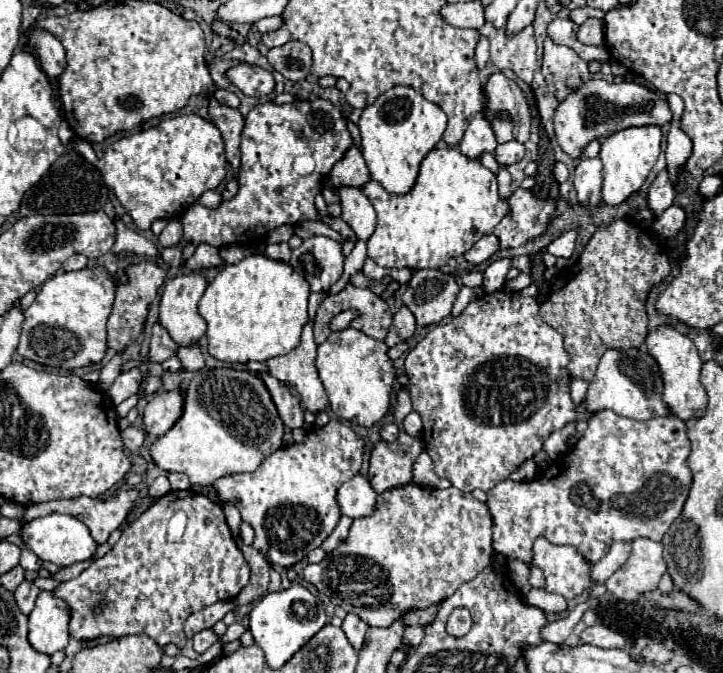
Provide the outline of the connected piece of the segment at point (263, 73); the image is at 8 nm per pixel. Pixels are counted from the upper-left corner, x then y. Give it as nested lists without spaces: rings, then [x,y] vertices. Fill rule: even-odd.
[[[239,64],[227,72],[229,80],[245,94],[245,96],[269,96],[275,90],[275,78],[269,70],[253,66],[253,64]]]

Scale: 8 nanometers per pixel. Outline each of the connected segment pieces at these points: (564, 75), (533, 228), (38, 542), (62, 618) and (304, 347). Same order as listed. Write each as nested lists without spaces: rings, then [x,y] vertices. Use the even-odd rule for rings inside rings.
[[[551,38],[545,40],[543,76],[547,88],[557,96],[557,100],[565,100],[573,90],[579,90],[587,80],[591,80],[587,62],[569,46],[555,44]]]
[[[523,188],[511,194],[509,204],[511,214],[505,216],[493,232],[499,238],[499,248],[519,248],[527,240],[543,234],[555,210],[555,202],[541,200],[533,190]]]
[[[49,514],[33,522],[27,522],[25,526],[21,526],[21,540],[43,562],[53,562],[57,566],[69,566],[79,560],[87,560],[95,554],[95,548],[97,548],[97,544],[89,534],[89,528],[77,518],[65,516],[65,514]]]
[[[43,590],[29,614],[29,642],[37,652],[55,654],[69,644],[69,604]]]
[[[307,324],[303,328],[301,344],[297,346],[297,350],[265,362],[267,372],[299,392],[299,396],[303,398],[301,404],[313,414],[321,412],[327,406],[327,394],[315,368],[315,354],[317,344],[313,342],[313,328],[311,324]]]

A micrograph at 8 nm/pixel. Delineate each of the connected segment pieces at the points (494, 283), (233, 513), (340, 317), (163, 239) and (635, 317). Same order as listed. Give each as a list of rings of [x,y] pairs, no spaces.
[[[507,258],[491,262],[487,266],[487,270],[483,272],[483,286],[481,288],[485,292],[497,292],[497,290],[501,290],[503,284],[505,284],[505,274],[507,274],[509,266],[511,266],[511,260],[507,260]]]
[[[227,504],[225,508],[225,518],[227,518],[227,524],[229,524],[229,528],[231,528],[231,532],[233,532],[233,536],[237,538],[239,536],[239,524],[241,524],[241,514],[239,514],[239,510],[233,506],[233,504]]]
[[[343,310],[341,314],[337,314],[337,316],[329,322],[329,328],[331,328],[333,332],[345,330],[345,328],[349,328],[351,320],[355,320],[355,318],[357,318],[357,310]]]
[[[171,220],[171,222],[165,226],[165,230],[161,232],[159,244],[161,244],[163,248],[177,246],[177,242],[181,242],[181,230],[183,230],[181,222],[179,222],[179,220]]]
[[[615,220],[609,226],[597,230],[591,240],[587,242],[583,254],[579,256],[575,268],[569,268],[567,274],[563,274],[563,282],[557,282],[551,290],[551,296],[545,304],[540,305],[539,314],[551,328],[555,328],[563,340],[565,348],[571,356],[571,362],[567,364],[571,376],[581,376],[587,382],[593,378],[599,358],[607,348],[639,348],[645,342],[647,336],[647,314],[645,314],[645,300],[649,290],[659,284],[663,278],[669,276],[669,260],[667,254],[659,250],[649,250],[647,234],[643,234],[639,228],[631,226],[625,220]]]

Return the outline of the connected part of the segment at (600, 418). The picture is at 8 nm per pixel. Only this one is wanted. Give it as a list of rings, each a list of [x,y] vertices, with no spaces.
[[[613,410],[595,412],[593,418],[589,420],[589,426],[587,426],[585,434],[575,444],[575,448],[571,448],[559,460],[559,465],[553,464],[548,470],[545,470],[543,472],[543,478],[537,478],[537,480],[531,480],[531,482],[503,480],[503,482],[499,482],[495,488],[491,488],[487,492],[487,506],[489,506],[489,512],[493,516],[493,550],[497,554],[501,554],[507,562],[521,560],[525,564],[531,564],[533,542],[539,536],[545,536],[551,544],[569,544],[569,546],[575,546],[585,556],[585,560],[593,564],[593,562],[599,562],[605,556],[605,550],[609,550],[609,544],[613,544],[613,542],[633,542],[633,538],[641,538],[641,536],[659,542],[663,538],[663,534],[669,530],[671,522],[681,514],[683,502],[685,502],[685,498],[689,494],[689,488],[691,488],[691,472],[689,472],[689,466],[687,466],[687,456],[689,456],[689,440],[687,440],[687,432],[685,432],[685,422],[679,420],[679,418],[675,418],[675,416],[673,418],[669,418],[669,416],[653,418],[649,422],[637,422],[637,420],[631,420],[631,418],[623,418],[623,416],[615,414]]]

